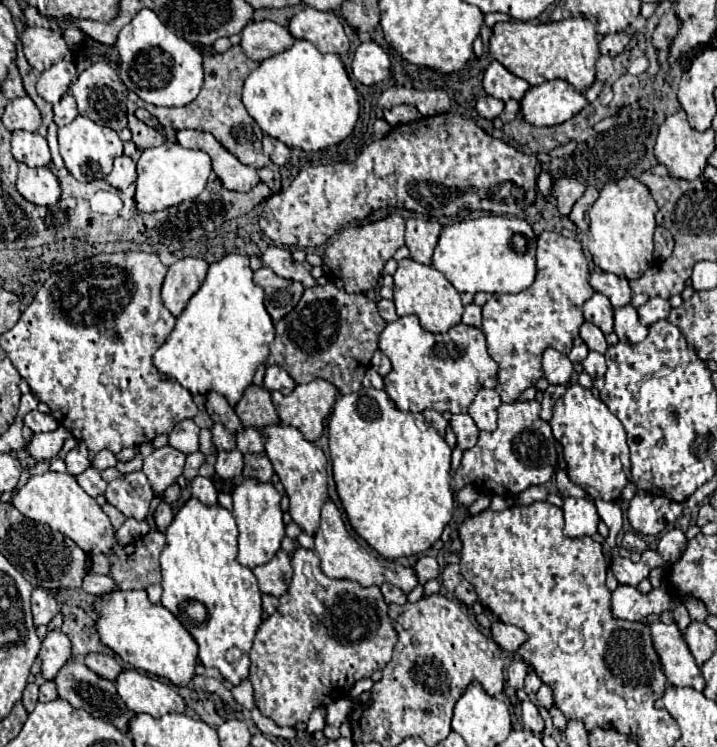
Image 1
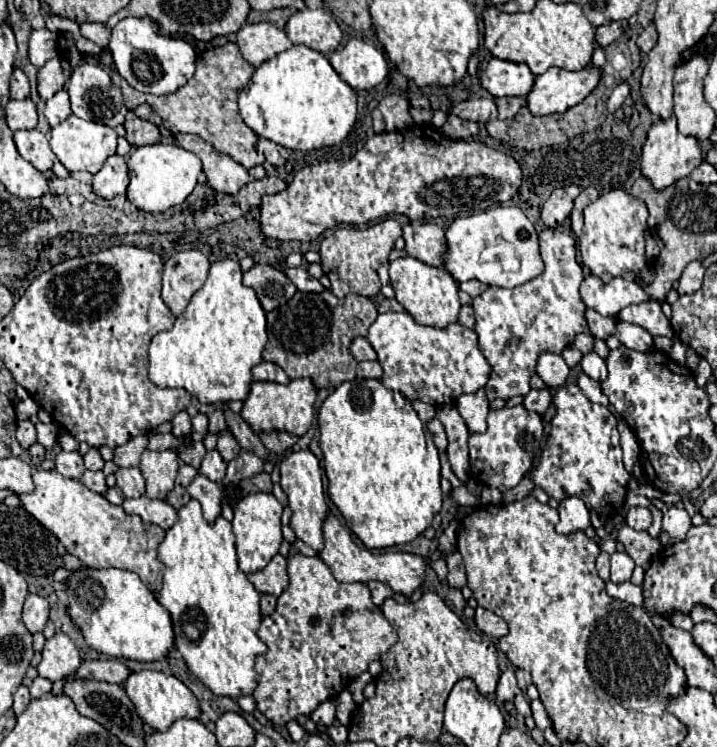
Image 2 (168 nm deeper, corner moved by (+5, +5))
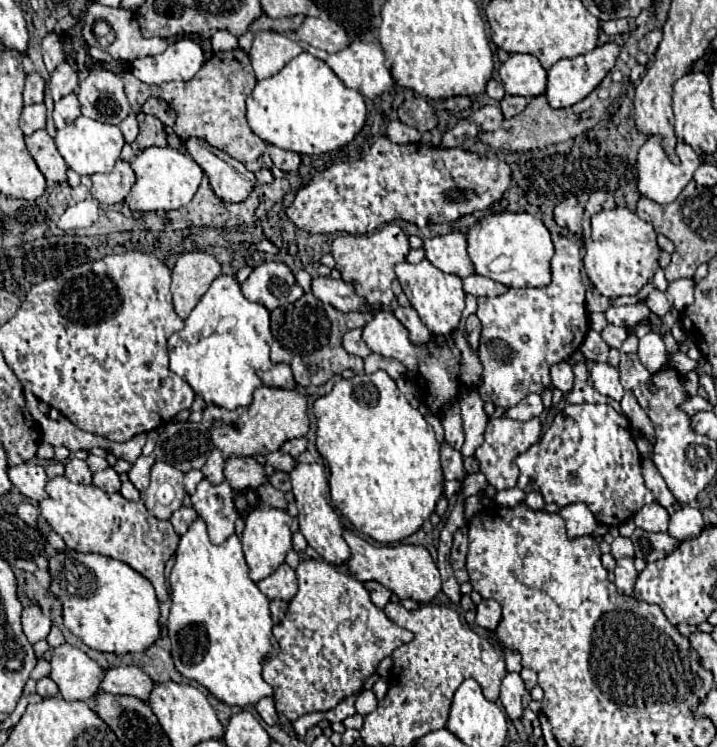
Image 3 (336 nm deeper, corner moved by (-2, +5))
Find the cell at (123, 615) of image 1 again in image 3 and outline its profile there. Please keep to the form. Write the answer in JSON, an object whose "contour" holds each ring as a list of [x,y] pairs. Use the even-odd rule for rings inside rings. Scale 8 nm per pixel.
{"contour":[[[65,550],[49,556],[49,576],[49,590],[63,604],[65,626],[89,648],[113,654],[143,652],[161,636],[155,590],[125,562],[103,554]]]}

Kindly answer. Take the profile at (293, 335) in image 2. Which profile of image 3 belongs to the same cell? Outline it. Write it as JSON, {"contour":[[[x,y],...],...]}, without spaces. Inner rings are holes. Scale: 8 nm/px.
{"contour":[[[303,294],[291,310],[275,308],[271,312],[271,332],[273,332],[273,346],[271,346],[271,360],[291,366],[293,378],[303,388],[307,386],[321,386],[331,380],[335,374],[351,368],[355,372],[363,372],[363,358],[347,354],[341,346],[341,336],[347,330],[363,328],[373,314],[359,314],[359,312],[339,312],[329,304],[319,302],[313,294]]]}

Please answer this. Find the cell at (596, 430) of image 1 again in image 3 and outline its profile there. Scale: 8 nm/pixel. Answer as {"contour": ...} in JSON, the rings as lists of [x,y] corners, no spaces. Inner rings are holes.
{"contour":[[[567,404],[563,410],[555,414],[555,420],[549,424],[547,432],[531,446],[527,452],[515,458],[521,474],[517,480],[517,488],[523,492],[539,492],[545,502],[555,502],[559,508],[585,502],[597,522],[607,526],[621,526],[633,514],[646,504],[657,502],[653,493],[645,486],[641,474],[641,454],[635,446],[629,420],[615,412],[609,404]]]}

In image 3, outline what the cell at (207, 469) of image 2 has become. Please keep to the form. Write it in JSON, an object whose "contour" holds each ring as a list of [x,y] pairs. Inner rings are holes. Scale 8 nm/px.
{"contour":[[[215,448],[215,450],[211,452],[211,456],[207,458],[205,466],[201,468],[201,472],[203,472],[203,476],[205,476],[211,484],[221,484],[221,482],[225,480],[225,476],[223,476],[223,464],[225,464],[223,454],[221,454],[221,450]]]}

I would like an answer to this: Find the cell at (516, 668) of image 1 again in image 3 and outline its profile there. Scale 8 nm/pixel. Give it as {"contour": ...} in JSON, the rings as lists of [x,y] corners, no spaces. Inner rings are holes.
{"contour":[[[508,672],[501,682],[501,702],[511,720],[517,720],[523,716],[523,710],[530,702],[527,695],[530,693],[525,688],[521,676],[517,672]]]}

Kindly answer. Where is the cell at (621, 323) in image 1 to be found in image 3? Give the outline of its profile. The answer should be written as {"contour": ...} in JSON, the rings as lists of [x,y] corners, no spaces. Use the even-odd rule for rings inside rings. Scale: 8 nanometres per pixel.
{"contour":[[[649,332],[641,338],[639,342],[639,350],[637,356],[641,360],[641,364],[651,372],[657,374],[659,370],[669,366],[669,356],[663,344],[663,338],[659,336],[659,332]]]}

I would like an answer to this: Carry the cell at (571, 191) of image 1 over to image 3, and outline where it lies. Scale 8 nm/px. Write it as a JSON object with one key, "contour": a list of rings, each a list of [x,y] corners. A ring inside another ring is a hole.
{"contour":[[[585,194],[583,196],[569,196],[561,204],[555,206],[555,222],[561,228],[567,228],[571,234],[581,236],[581,220],[583,220],[583,208],[585,208]]]}

